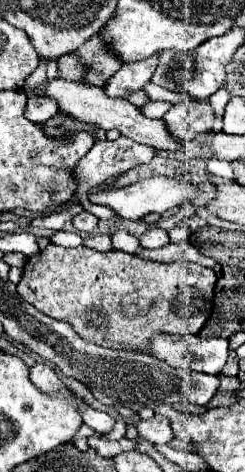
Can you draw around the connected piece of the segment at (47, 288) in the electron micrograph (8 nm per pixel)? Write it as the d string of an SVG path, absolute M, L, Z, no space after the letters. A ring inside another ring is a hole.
M51 241L43 251L27 259L23 279L17 285L17 293L37 311L69 323L75 329L75 333L79 333L85 341L121 349L143 347L155 331L179 331L179 335L199 333L213 307L215 281L217 277L213 269L191 261L155 263L139 259L137 255L129 255L125 251L111 249L107 253L101 253L85 245L65 249Z

